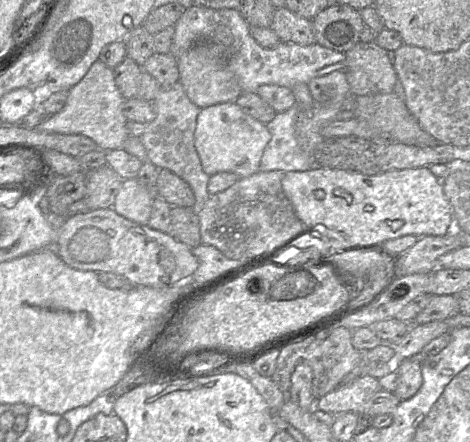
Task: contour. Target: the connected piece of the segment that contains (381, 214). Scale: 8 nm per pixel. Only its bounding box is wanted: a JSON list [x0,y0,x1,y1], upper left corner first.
[282,167,454,247]

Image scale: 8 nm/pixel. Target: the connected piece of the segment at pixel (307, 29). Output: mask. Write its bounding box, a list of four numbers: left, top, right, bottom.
[271,7,316,45]

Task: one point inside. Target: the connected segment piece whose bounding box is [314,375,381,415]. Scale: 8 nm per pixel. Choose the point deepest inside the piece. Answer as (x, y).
(351, 396)

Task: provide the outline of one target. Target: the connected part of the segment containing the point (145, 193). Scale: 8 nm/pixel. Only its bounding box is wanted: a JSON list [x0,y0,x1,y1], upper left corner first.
[113,179,155,225]

